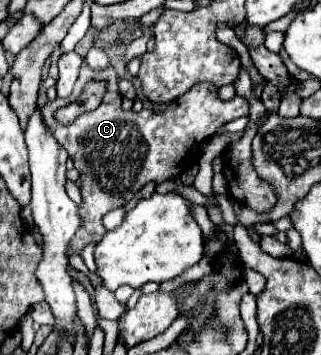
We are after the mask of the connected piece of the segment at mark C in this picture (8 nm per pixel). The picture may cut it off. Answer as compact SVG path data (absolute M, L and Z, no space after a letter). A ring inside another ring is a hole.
M85 63L81 67L79 79L73 87L71 97L49 101L41 113L47 123L47 127L53 131L55 139L69 151L69 155L75 161L75 167L81 173L81 205L79 205L79 217L81 227L73 235L67 247L67 255L81 253L87 245L97 245L101 237L105 235L103 227L103 215L111 209L123 207L127 201L133 199L133 195L149 181L161 183L175 175L183 173L197 163L199 159L199 147L205 139L215 135L215 131L237 117L249 115L249 101L241 95L235 95L231 101L221 101L217 97L217 87L209 83L197 83L193 85L183 97L171 105L173 109L165 109L161 113L155 113L151 109L143 109L139 113L135 111L123 111L121 109L121 93L117 89L119 77L115 69L109 65L105 71L91 71ZM87 81L105 81L107 91L103 95L103 101L97 109L85 111L79 115L71 125L61 125L55 119L57 109L75 103Z

